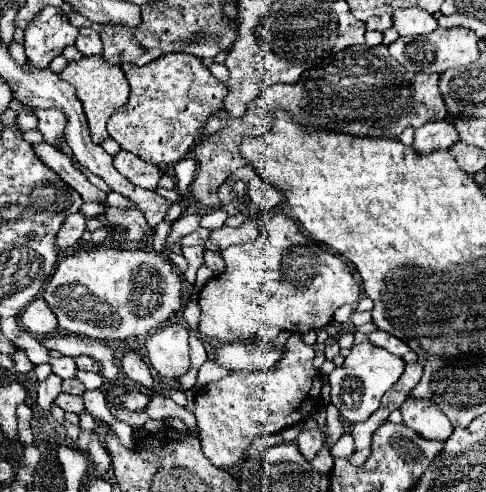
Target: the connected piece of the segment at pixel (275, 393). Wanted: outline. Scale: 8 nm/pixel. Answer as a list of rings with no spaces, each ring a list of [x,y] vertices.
[[[293,334],[289,338],[289,350],[277,368],[265,372],[231,372],[201,388],[195,398],[195,418],[207,460],[217,468],[233,466],[243,458],[243,452],[255,438],[277,434],[309,418],[315,408],[309,398],[319,398],[323,384],[319,372],[313,368],[313,358],[315,350],[299,334]]]

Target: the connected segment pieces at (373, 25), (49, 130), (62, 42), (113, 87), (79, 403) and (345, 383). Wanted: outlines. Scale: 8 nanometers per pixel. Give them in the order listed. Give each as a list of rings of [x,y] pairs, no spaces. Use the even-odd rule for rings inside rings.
[[[379,14],[379,16],[371,16],[367,20],[367,30],[379,30],[379,32],[385,32],[387,28],[391,28],[393,24],[393,14]]]
[[[31,108],[31,112],[39,120],[37,130],[43,134],[45,142],[55,146],[63,134],[63,128],[65,128],[65,114],[57,108]]]
[[[53,6],[45,8],[41,12],[41,16],[37,16],[37,20],[33,20],[33,24],[29,24],[29,28],[25,32],[25,54],[27,54],[29,62],[37,68],[47,68],[49,62],[55,56],[59,56],[65,46],[69,46],[77,40],[77,32],[79,32],[79,28],[71,26],[69,20],[57,8],[53,8]]]
[[[83,56],[79,62],[69,62],[65,66],[65,70],[59,74],[61,80],[69,82],[75,86],[77,90],[77,96],[79,100],[83,102],[83,110],[85,110],[85,116],[87,116],[87,122],[89,122],[89,132],[91,132],[91,140],[95,144],[101,144],[109,132],[105,128],[109,116],[125,106],[125,100],[129,98],[129,82],[121,70],[121,66],[115,66],[115,64],[109,64],[107,60],[103,60],[103,56]]]
[[[61,394],[57,396],[55,404],[59,404],[65,412],[75,412],[75,414],[81,414],[85,408],[83,408],[83,398],[81,396],[73,396],[73,394]]]
[[[369,342],[357,344],[351,348],[349,356],[343,362],[343,368],[335,368],[329,374],[331,382],[331,404],[337,406],[341,420],[347,424],[365,422],[381,404],[381,396],[399,380],[403,374],[405,362],[399,356],[393,356],[385,348],[377,348]]]

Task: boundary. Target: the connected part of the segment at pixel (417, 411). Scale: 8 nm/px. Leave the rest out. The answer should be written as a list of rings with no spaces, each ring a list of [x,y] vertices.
[[[407,398],[401,406],[403,422],[409,424],[417,434],[429,440],[447,440],[453,432],[449,418],[441,412],[441,408],[431,400],[421,398]]]

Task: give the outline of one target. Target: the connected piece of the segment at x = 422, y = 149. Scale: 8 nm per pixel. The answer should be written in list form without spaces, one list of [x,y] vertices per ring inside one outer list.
[[[449,120],[439,122],[427,122],[415,132],[415,150],[419,154],[429,154],[437,148],[451,148],[459,140],[459,132]]]

